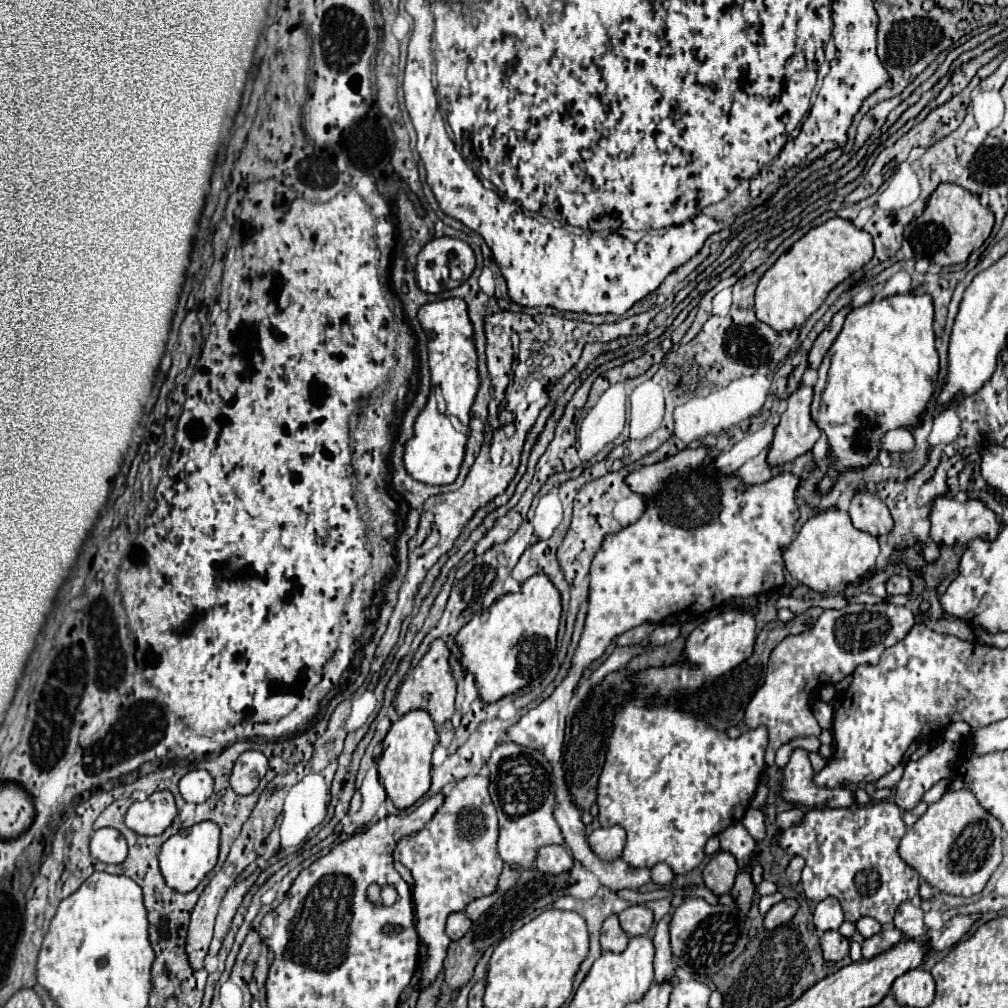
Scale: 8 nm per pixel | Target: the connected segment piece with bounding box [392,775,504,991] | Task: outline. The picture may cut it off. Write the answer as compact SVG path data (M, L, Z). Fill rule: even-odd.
M474 775L474 777L466 777L458 781L452 787L452 791L446 795L444 805L436 811L436 815L426 823L424 829L420 829L414 835L402 837L396 843L392 857L394 861L400 861L404 867L408 867L414 877L412 897L414 897L414 907L416 907L416 931L418 931L420 941L428 949L426 963L422 965L422 973L418 981L418 991L428 989L442 969L442 961L444 961L444 955L450 943L448 935L444 935L444 925L446 925L448 915L456 911L464 911L468 903L496 893L498 877L504 865L496 849L496 839L498 839L498 819L496 819L496 809L492 807L492 801L488 795L488 777Z

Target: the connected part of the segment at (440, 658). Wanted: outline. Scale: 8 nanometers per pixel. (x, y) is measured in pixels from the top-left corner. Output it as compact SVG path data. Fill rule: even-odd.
M434 639L428 653L420 659L420 663L408 671L404 683L398 689L398 703L396 703L396 713L404 715L412 709L426 709L436 725L446 723L452 713L454 713L454 695L456 695L456 679L452 675L450 667L450 649L446 647L444 639Z

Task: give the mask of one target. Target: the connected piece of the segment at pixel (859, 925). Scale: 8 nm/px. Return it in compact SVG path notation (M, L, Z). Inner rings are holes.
M860 917L858 921L856 921L856 929L860 931L860 935L862 937L872 937L876 931L880 931L882 927L880 927L880 923L876 923L876 919L872 919L872 917Z

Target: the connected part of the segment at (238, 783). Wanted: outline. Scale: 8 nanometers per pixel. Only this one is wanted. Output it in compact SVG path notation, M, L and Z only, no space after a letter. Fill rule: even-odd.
M244 751L232 769L230 775L230 787L238 795L248 795L252 793L260 779L266 775L268 769L268 759L260 751Z

